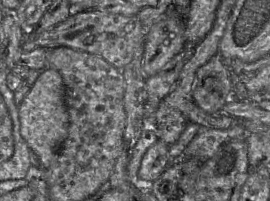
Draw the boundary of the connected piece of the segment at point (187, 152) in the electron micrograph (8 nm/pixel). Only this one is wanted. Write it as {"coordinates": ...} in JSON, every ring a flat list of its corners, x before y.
{"coordinates":[[236,124,228,129,201,127,194,139,178,157,195,158,204,163,213,157,223,144,233,139,244,138,246,134,242,124]]}

